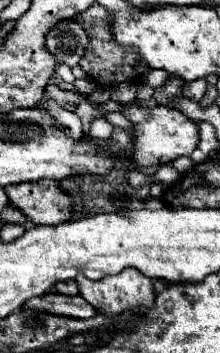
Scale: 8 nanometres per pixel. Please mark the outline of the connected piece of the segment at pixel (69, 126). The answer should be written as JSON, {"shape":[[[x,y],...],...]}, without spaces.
{"shape":[[[43,100],[41,104],[47,114],[51,114],[51,118],[55,118],[55,122],[61,124],[61,128],[65,130],[65,134],[73,140],[81,138],[83,136],[83,124],[81,124],[81,118],[75,114],[75,112],[69,112],[65,110],[63,106],[59,106],[55,100]]]}

